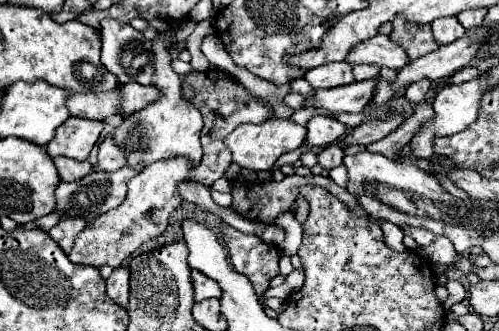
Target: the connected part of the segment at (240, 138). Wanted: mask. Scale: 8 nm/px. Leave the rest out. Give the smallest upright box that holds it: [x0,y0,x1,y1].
[224,117,306,171]

